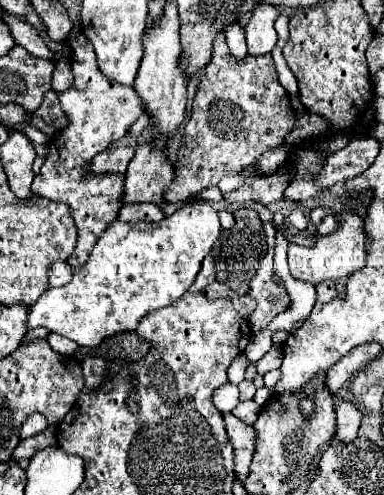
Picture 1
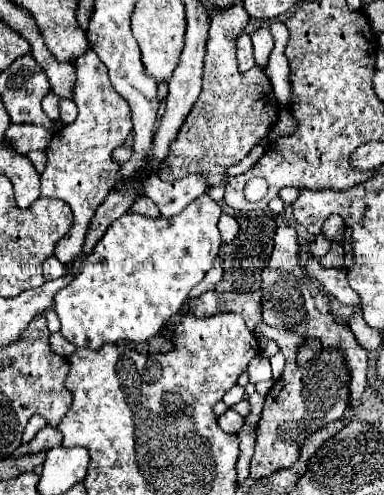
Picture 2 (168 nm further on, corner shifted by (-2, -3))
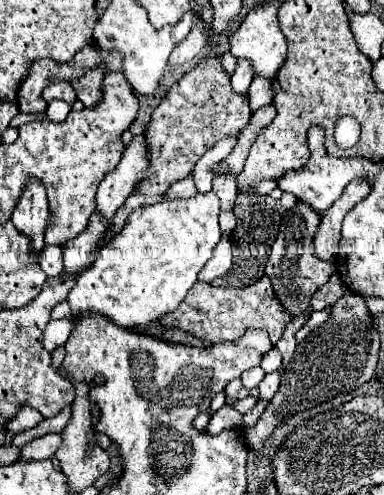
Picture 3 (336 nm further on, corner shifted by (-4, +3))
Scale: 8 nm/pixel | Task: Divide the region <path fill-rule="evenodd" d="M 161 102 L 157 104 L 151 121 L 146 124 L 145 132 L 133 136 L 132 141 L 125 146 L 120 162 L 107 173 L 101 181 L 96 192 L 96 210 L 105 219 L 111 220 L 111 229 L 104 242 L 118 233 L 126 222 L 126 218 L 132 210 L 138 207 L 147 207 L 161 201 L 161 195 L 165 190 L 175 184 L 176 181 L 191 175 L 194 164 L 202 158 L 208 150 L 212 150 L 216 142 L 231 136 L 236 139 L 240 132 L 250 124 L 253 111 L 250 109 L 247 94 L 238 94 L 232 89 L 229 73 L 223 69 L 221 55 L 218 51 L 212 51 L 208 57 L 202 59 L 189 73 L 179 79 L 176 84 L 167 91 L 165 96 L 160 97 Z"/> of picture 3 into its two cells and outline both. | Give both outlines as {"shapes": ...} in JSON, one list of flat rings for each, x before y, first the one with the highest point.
{"shapes":[[[212,51,189,73,184,74,160,100,145,128,151,150,151,167,147,180,118,208,111,220,111,229,102,244,106,244,124,227,132,210,159,203,161,195,169,186,191,175,194,164,208,150,212,150,216,142,228,136,233,139,239,137,240,132,250,124,253,115,248,95,238,94,232,89,229,73,223,69,218,51]],[[143,132,133,136,132,141,125,146,120,162,98,186,96,210,101,216,112,220,118,208,147,180,150,167,151,150]]]}

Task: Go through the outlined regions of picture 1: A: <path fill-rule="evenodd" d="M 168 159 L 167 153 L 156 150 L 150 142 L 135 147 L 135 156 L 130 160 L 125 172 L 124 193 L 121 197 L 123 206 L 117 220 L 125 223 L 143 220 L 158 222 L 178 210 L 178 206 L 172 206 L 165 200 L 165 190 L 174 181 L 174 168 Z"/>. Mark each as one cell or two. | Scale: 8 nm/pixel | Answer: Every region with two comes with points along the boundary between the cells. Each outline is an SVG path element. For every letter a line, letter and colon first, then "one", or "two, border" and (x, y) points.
A: two, border (123, 205), (126, 202), (148, 201), (155, 203), (165, 215)

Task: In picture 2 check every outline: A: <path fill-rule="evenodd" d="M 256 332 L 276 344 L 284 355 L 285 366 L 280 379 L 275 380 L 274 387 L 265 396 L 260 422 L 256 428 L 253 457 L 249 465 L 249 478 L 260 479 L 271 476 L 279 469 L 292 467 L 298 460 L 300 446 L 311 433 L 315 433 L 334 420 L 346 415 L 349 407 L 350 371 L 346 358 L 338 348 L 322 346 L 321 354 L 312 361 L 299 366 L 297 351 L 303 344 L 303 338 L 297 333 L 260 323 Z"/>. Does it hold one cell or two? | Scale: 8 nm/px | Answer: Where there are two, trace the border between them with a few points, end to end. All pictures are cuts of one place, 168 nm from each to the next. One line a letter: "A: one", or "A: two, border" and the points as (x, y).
A: one

